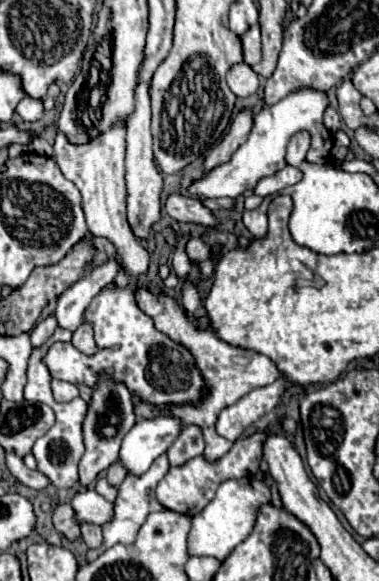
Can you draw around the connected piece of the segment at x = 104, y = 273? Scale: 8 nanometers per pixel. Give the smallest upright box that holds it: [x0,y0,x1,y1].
[54,258,122,332]

